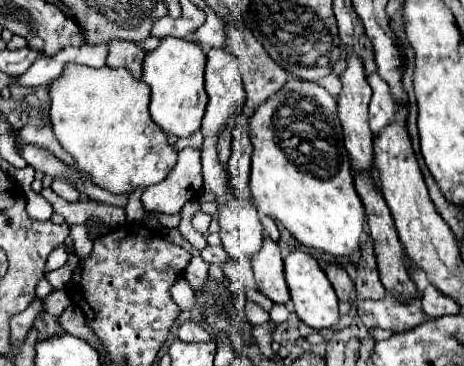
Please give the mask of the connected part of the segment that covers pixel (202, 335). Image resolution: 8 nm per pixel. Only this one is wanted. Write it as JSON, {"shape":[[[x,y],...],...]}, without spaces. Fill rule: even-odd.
{"shape":[[[184,321],[178,327],[178,339],[180,341],[210,341],[210,333],[196,321]]]}

